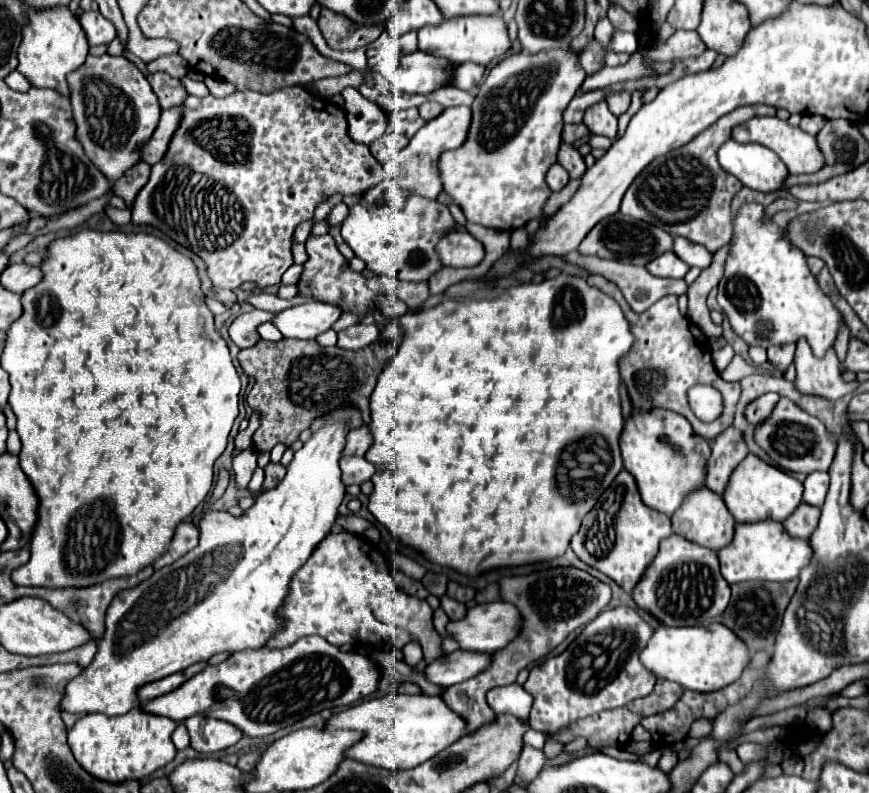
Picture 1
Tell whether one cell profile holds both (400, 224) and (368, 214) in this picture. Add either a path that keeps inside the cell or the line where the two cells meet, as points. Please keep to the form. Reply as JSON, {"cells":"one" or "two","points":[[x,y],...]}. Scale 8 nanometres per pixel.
{"cells":"one","points":[[365,222]]}

